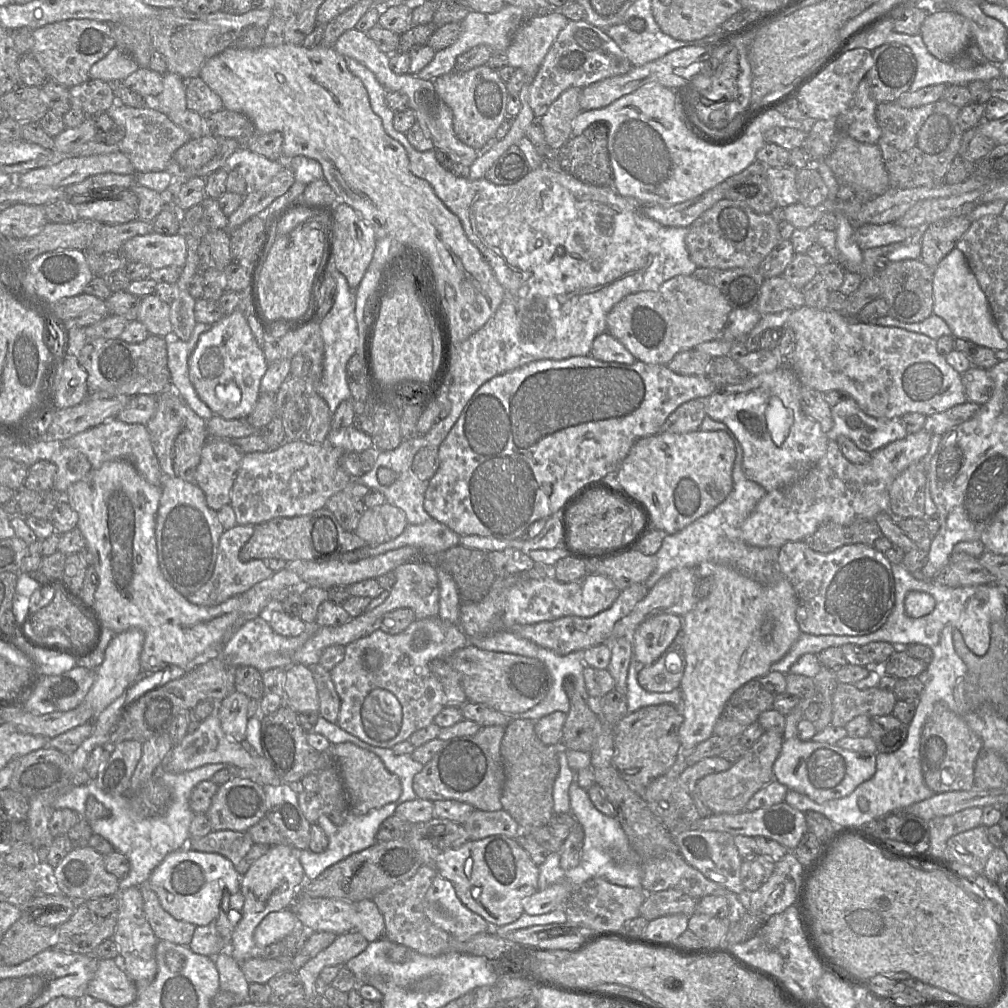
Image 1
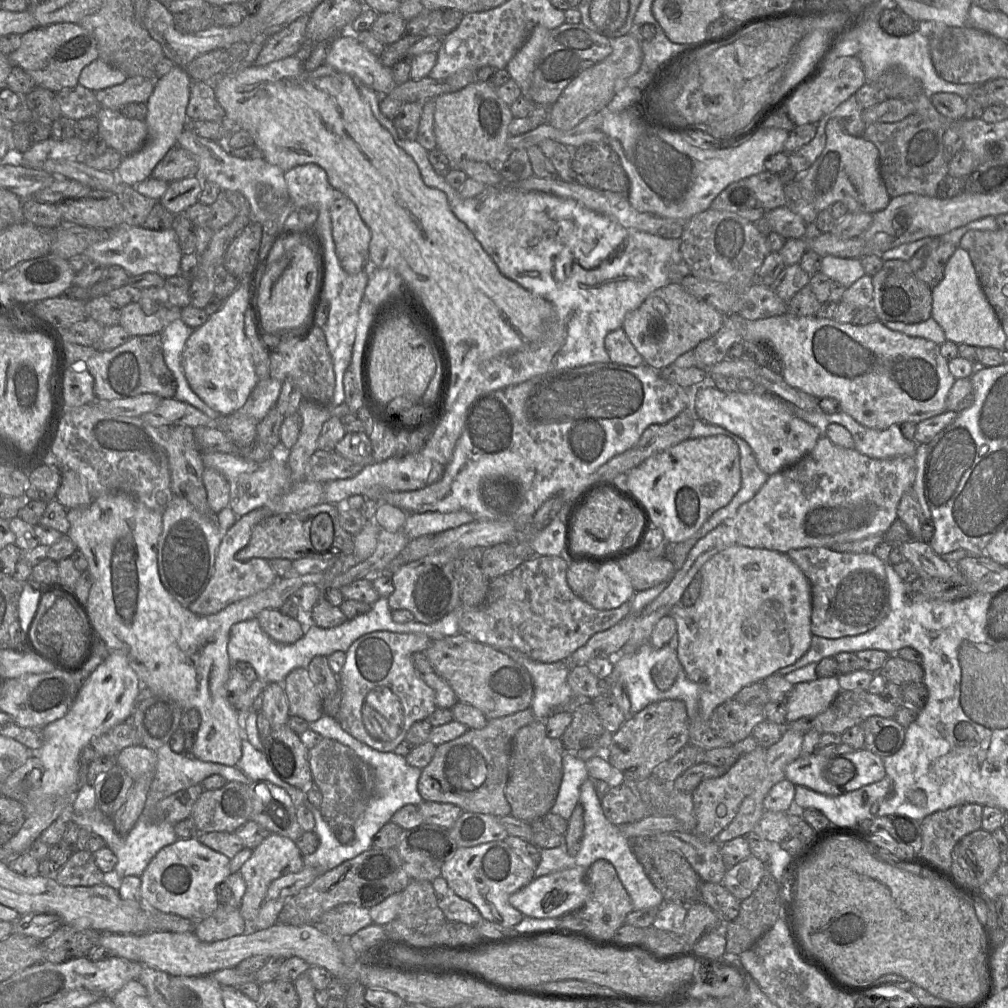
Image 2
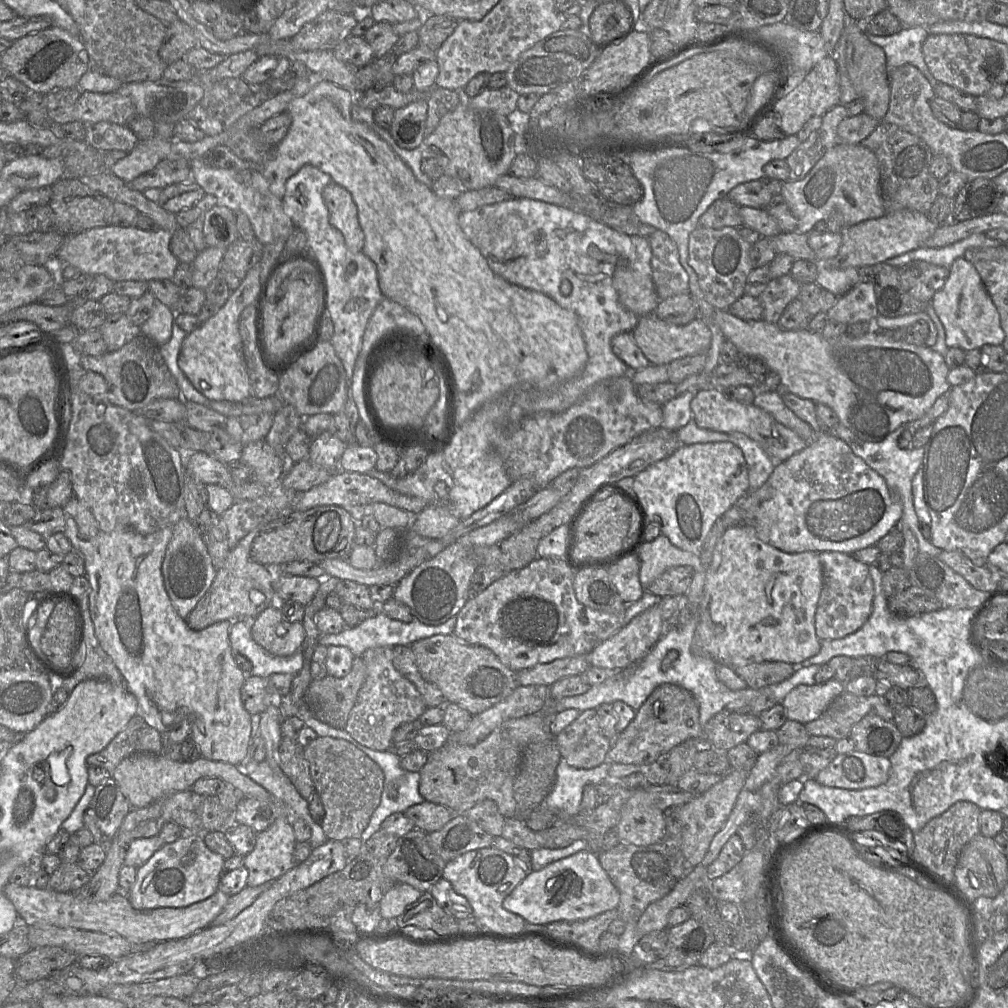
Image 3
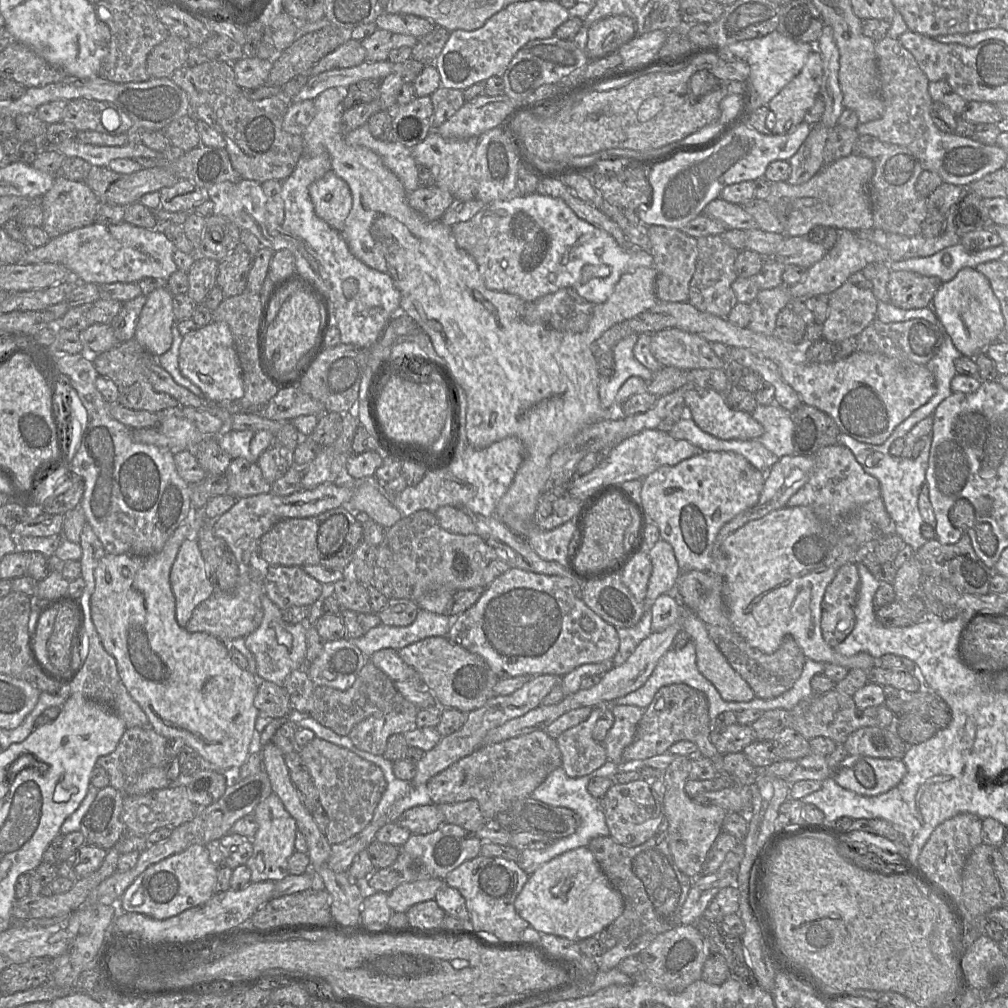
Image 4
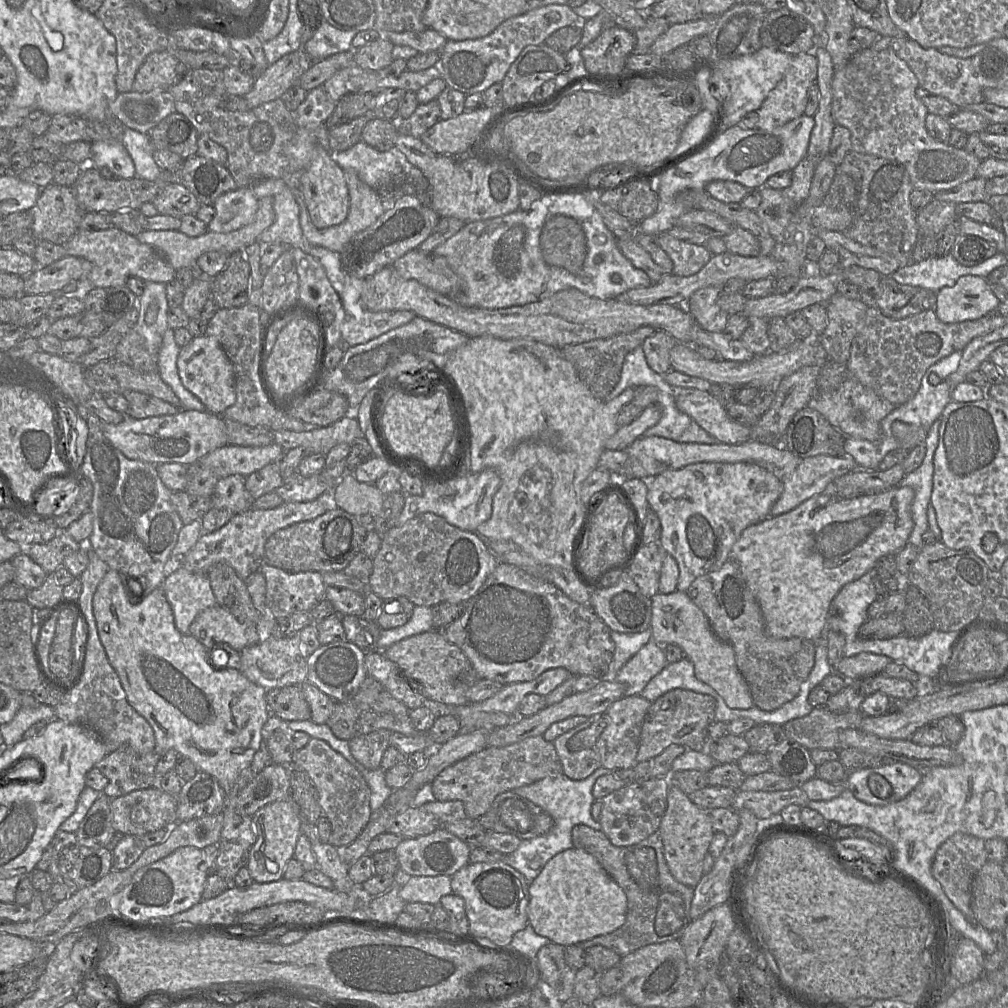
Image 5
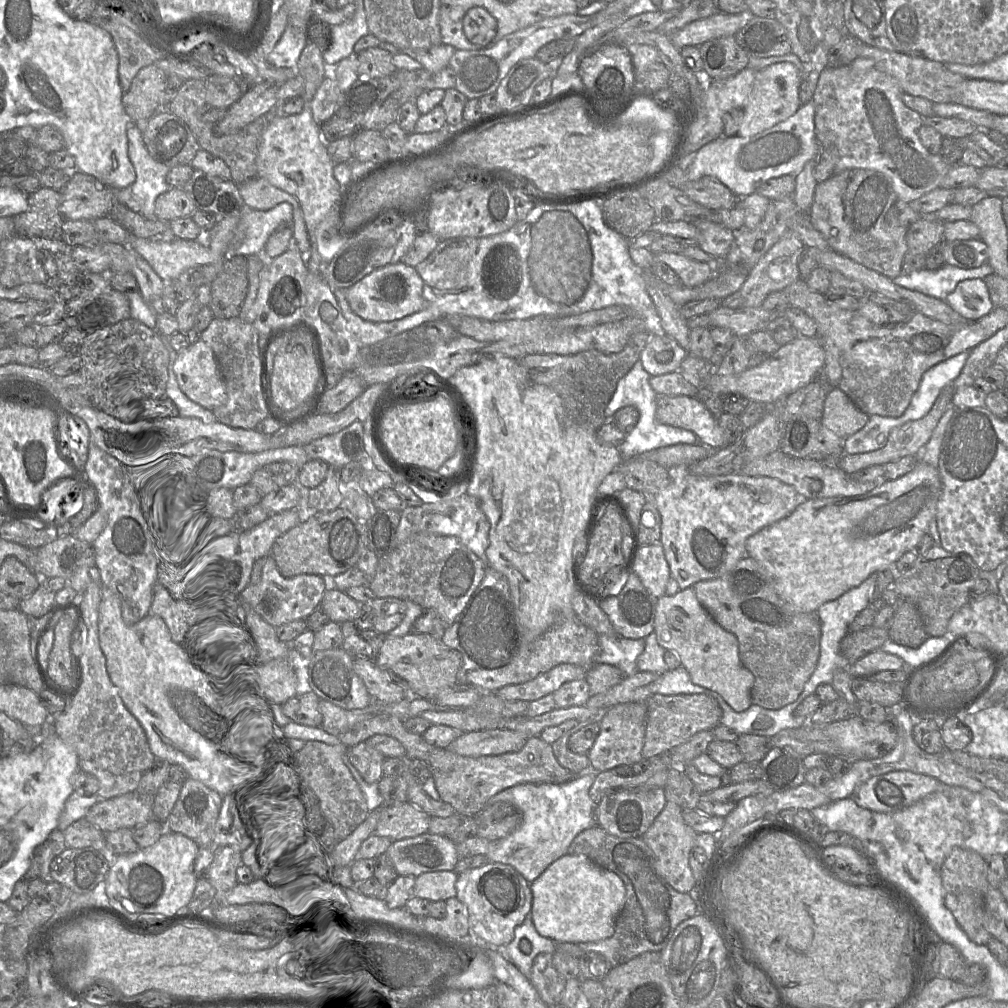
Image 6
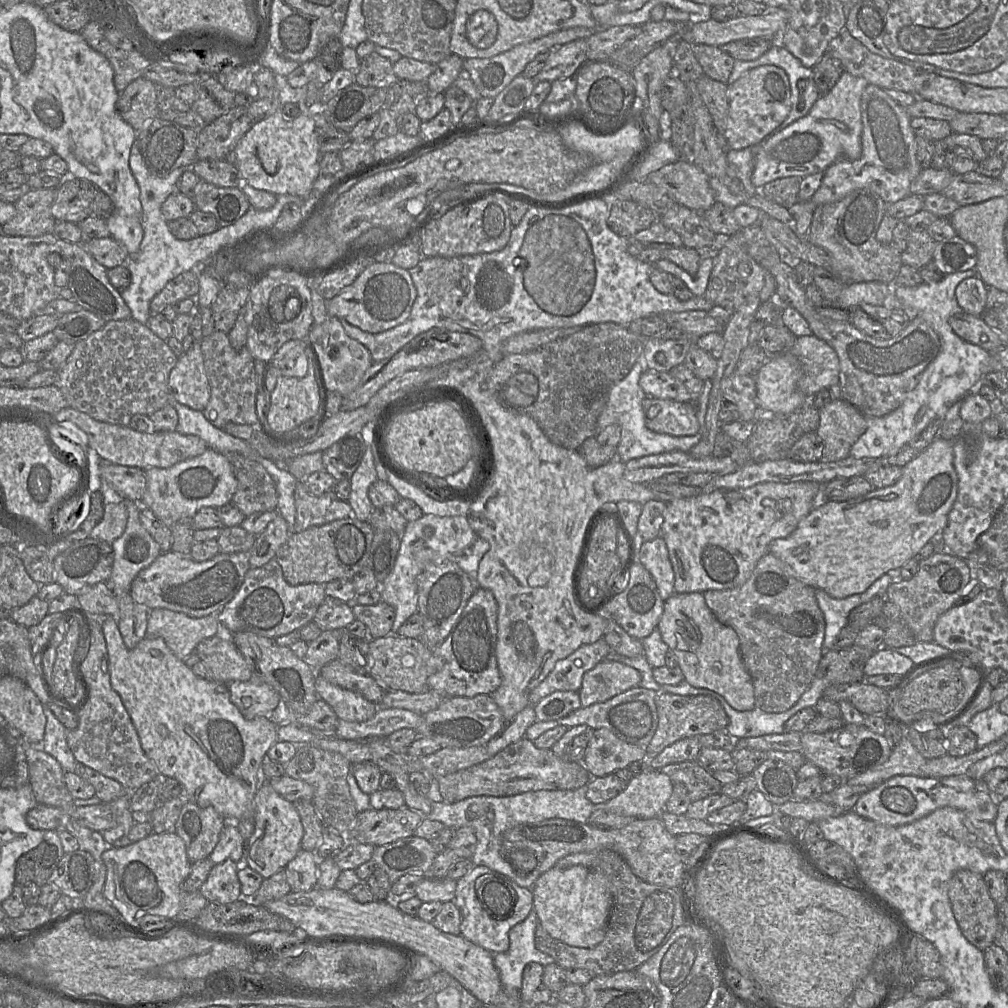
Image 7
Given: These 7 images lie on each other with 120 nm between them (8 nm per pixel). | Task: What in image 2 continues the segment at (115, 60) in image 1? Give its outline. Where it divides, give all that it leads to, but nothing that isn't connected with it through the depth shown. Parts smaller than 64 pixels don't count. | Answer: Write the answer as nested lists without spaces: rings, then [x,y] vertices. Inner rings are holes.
[[[97,58],[83,68],[78,83],[89,90],[96,92],[121,84],[126,78],[127,75],[123,71],[109,65],[100,58]]]

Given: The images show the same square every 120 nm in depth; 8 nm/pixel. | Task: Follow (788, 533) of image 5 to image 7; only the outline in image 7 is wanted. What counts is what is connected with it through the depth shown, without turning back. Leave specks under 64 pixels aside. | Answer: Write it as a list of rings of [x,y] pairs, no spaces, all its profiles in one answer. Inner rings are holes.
[[[937,437],[919,455],[903,467],[902,476],[894,484],[874,489],[865,495],[846,501],[819,501],[811,511],[800,520],[791,534],[783,538],[776,538],[770,542],[768,549],[769,553],[772,553],[785,562],[793,574],[801,581],[815,589],[823,589],[827,594],[834,598],[841,599],[864,592],[875,580],[889,570],[901,568],[906,562],[912,559],[935,534],[941,533],[946,527],[948,514],[958,493],[958,478],[953,464],[953,445],[954,440],[945,440]]]

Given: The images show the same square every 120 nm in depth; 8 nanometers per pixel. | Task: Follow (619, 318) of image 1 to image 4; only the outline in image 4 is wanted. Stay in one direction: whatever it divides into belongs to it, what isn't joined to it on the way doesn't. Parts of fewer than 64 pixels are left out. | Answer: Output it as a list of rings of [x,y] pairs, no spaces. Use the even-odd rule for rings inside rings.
[[[677,327],[652,333],[650,350],[662,366],[682,370],[725,369],[725,363],[714,353],[708,341],[697,334],[683,331]]]

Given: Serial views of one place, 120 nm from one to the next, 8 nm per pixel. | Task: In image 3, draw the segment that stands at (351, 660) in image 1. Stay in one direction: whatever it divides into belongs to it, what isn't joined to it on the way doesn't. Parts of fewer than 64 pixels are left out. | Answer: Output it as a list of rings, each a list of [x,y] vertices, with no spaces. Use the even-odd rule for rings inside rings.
[[[391,647],[370,648],[361,658],[366,666],[366,679],[344,730],[365,747],[375,751],[390,750],[395,729],[418,720],[427,705],[416,687],[394,668]]]

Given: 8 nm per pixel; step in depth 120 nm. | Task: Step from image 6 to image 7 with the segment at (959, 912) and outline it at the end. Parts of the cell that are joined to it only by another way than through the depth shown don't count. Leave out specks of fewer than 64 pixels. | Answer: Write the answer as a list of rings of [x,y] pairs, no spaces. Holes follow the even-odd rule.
[[[965,869],[956,871],[949,882],[948,894],[961,932],[970,943],[985,951],[995,943],[999,920],[998,906],[989,894],[984,875]]]

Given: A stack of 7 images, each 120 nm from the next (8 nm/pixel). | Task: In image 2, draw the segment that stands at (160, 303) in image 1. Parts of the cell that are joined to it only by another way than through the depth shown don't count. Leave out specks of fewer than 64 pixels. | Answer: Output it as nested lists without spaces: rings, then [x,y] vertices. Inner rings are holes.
[[[137,302],[122,307],[118,325],[122,326],[131,337],[160,334],[165,327],[158,314],[146,315]]]

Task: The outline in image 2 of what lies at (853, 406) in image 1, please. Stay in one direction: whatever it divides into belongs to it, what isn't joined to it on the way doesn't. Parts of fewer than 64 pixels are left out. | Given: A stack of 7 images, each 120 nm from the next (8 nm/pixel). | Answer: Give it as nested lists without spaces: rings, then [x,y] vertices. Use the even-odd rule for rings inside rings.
[[[799,409],[809,422],[816,425],[820,435],[825,434],[827,426],[836,423],[846,428],[855,443],[854,449],[872,459],[889,459],[896,457],[914,457],[917,443],[906,439],[900,425],[894,424],[884,430],[867,428],[843,411],[828,414],[822,410]]]

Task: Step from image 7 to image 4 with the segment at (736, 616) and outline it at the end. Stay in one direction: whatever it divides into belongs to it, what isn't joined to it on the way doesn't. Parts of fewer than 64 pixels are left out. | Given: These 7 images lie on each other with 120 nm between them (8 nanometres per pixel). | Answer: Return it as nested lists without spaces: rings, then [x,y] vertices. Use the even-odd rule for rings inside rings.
[[[690,570],[680,573],[673,595],[693,611],[705,624],[709,636],[726,657],[729,664],[749,684],[755,697],[777,698],[794,686],[807,660],[795,639],[787,635],[773,653],[752,647],[734,628],[723,598],[723,577],[715,571]]]

